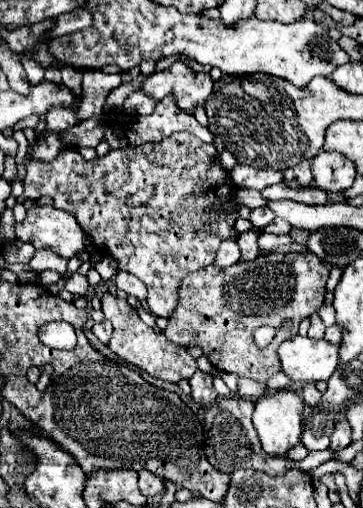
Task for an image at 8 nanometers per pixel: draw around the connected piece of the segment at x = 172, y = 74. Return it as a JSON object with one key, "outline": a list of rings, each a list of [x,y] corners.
{"outline":[[[176,61],[170,69],[148,75],[140,89],[156,101],[172,95],[182,111],[194,115],[196,105],[206,105],[212,95],[214,81],[208,73],[194,73],[186,63]]]}

